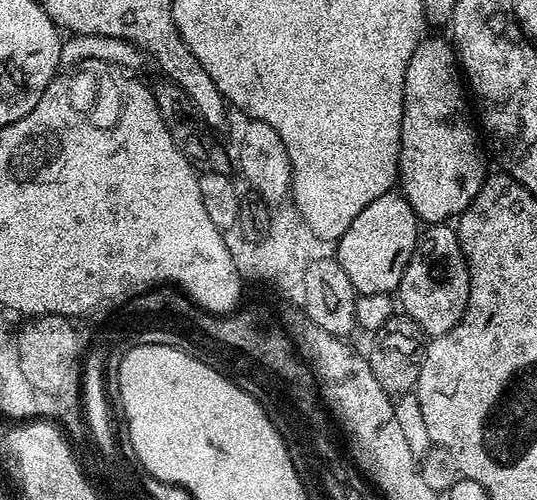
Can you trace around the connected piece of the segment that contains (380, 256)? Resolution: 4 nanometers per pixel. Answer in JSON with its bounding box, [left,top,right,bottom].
[334,193,421,296]

